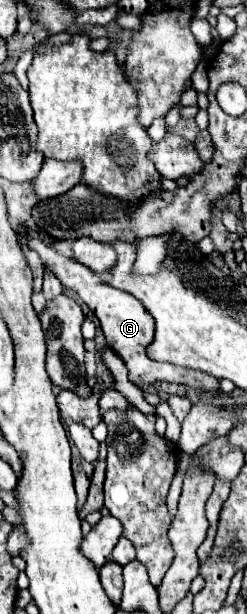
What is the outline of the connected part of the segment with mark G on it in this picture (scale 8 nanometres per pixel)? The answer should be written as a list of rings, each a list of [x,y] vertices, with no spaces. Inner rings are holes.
[[[36,236],[28,238],[28,246],[40,254],[40,258],[46,264],[46,268],[52,274],[56,274],[56,278],[68,290],[78,292],[78,296],[88,304],[88,308],[92,310],[92,314],[100,320],[100,328],[104,330],[108,346],[124,360],[124,364],[128,368],[128,378],[136,386],[146,388],[146,386],[154,384],[154,382],[158,382],[158,380],[164,380],[164,382],[176,382],[176,384],[184,384],[184,386],[200,388],[200,390],[218,390],[220,388],[220,380],[214,378],[214,376],[208,376],[208,374],[198,372],[198,370],[182,368],[182,366],[154,362],[154,360],[148,358],[146,348],[148,348],[148,342],[152,342],[154,324],[152,324],[152,316],[148,316],[148,312],[144,312],[140,300],[136,300],[134,296],[128,296],[128,292],[112,288],[96,272],[92,272],[90,268],[86,268],[84,264],[80,264],[80,262],[76,262],[72,258],[66,258],[66,256],[58,254],[54,248],[50,248],[44,240],[40,240]]]

